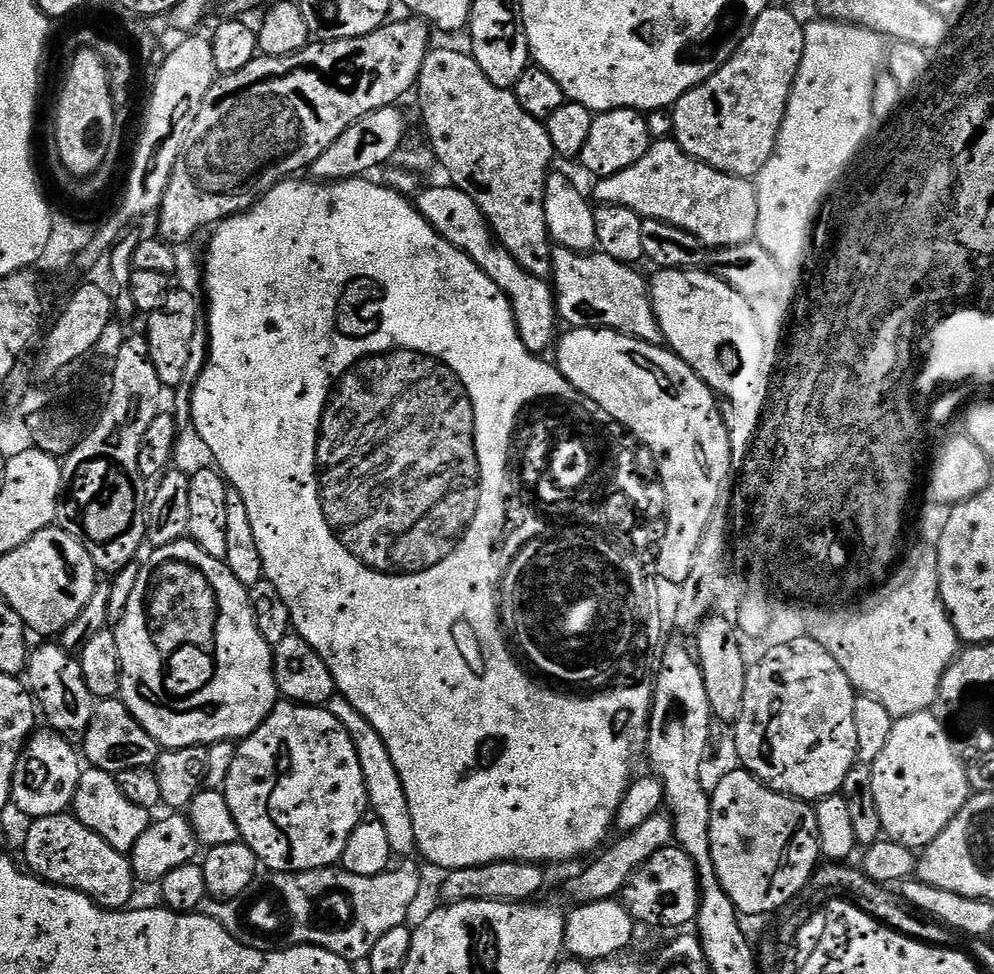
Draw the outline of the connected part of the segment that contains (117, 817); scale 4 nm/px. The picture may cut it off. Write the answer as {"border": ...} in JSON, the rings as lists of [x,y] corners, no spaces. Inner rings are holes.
{"border":[[[91,766],[85,767],[78,778],[78,790],[74,790],[72,815],[82,822],[82,826],[87,826],[98,834],[98,838],[106,838],[114,850],[125,854],[131,853],[134,842],[146,834],[146,830],[151,826],[154,816],[151,811],[142,806],[134,806],[134,802],[129,802],[126,794],[118,790],[118,782],[115,775],[101,768]]]}

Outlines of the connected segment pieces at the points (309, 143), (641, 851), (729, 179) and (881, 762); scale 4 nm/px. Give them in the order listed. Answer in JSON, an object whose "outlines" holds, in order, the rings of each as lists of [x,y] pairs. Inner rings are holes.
{"outlines":[[[[419,18],[407,19],[393,19],[385,24],[383,28],[374,30],[362,38],[330,40],[327,42],[315,41],[309,43],[302,51],[295,52],[293,55],[266,56],[262,54],[251,60],[250,63],[247,63],[242,70],[219,75],[214,84],[210,86],[206,98],[202,98],[202,110],[198,110],[198,118],[194,118],[194,126],[190,126],[190,130],[186,134],[186,142],[182,142],[182,150],[178,154],[178,162],[174,162],[174,174],[170,174],[170,186],[166,186],[166,194],[162,198],[158,213],[158,219],[160,219],[159,239],[167,240],[173,246],[181,246],[180,244],[186,243],[195,232],[202,231],[207,224],[215,226],[221,220],[227,220],[230,216],[239,216],[241,212],[247,212],[275,184],[281,184],[282,181],[303,173],[300,172],[303,168],[304,171],[311,169],[314,161],[322,154],[322,150],[326,150],[330,146],[330,142],[334,142],[334,138],[338,138],[338,134],[342,134],[342,130],[346,130],[354,122],[358,122],[358,118],[362,118],[374,110],[391,108],[397,102],[400,102],[396,100],[402,99],[411,88],[413,91],[420,79],[422,64],[426,62],[430,51],[430,43],[428,44],[430,28],[429,25]]],[[[658,814],[654,818],[646,818],[646,822],[642,822],[642,826],[638,826],[638,830],[625,832],[619,839],[620,841],[618,841],[617,844],[609,843],[607,847],[591,861],[593,864],[590,865],[589,868],[582,869],[577,876],[572,876],[565,882],[564,896],[569,900],[569,905],[589,904],[590,902],[611,900],[619,897],[620,891],[626,886],[628,879],[630,879],[651,856],[658,854],[658,850],[669,847],[669,845],[673,843],[672,818],[667,814]]],[[[675,139],[653,142],[634,166],[595,181],[597,205],[626,206],[646,220],[661,220],[694,234],[705,249],[733,248],[756,235],[756,185],[743,176],[725,176],[717,168],[693,160]]],[[[935,711],[919,712],[918,714],[910,714],[909,716],[901,716],[893,723],[890,730],[890,742],[886,742],[886,746],[882,749],[882,754],[878,754],[876,761],[871,764],[872,773],[874,774],[874,802],[878,802],[878,814],[882,818],[882,826],[884,827],[884,836],[889,840],[898,842],[902,846],[913,850],[923,850],[928,847],[930,842],[934,842],[934,838],[938,838],[938,834],[942,834],[942,830],[946,830],[946,826],[958,814],[958,810],[962,810],[962,806],[966,806],[970,795],[970,777],[965,761],[962,759],[961,753],[958,751],[957,745],[954,743],[954,736],[951,731],[944,729],[944,724],[935,716]]]]}

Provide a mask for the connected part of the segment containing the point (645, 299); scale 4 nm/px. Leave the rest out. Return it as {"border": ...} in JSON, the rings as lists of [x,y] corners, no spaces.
{"border":[[[553,247],[550,280],[554,285],[556,311],[559,319],[563,323],[565,320],[568,326],[572,328],[605,328],[606,330],[621,332],[627,336],[635,336],[636,339],[647,344],[663,345],[664,335],[658,326],[658,318],[652,309],[649,281],[643,280],[636,271],[637,269],[633,265],[623,264],[603,254],[585,254]]]}

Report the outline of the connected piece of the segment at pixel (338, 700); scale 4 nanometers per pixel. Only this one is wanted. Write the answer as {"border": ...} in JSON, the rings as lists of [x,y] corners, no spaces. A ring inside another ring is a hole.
{"border":[[[337,694],[330,697],[326,707],[330,714],[334,714],[334,718],[338,718],[338,722],[342,722],[342,726],[354,742],[354,750],[362,766],[362,778],[366,782],[371,815],[376,816],[378,822],[382,822],[382,826],[386,826],[393,857],[411,857],[408,855],[416,852],[416,839],[414,822],[410,818],[410,802],[406,802],[406,790],[402,790],[402,778],[398,778],[398,770],[394,770],[394,761],[390,759],[390,750],[386,750],[386,742],[382,742],[378,730],[374,730],[374,726],[370,726],[370,722],[366,722],[366,718],[358,714],[358,710],[354,710],[354,706],[345,696]]]}

